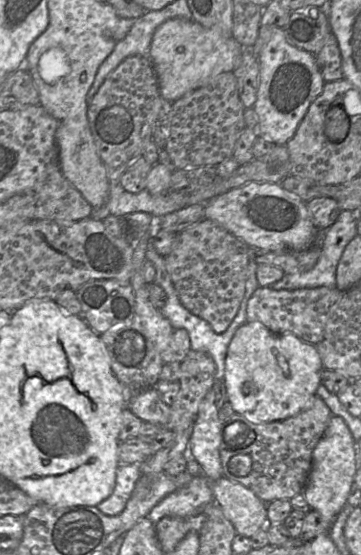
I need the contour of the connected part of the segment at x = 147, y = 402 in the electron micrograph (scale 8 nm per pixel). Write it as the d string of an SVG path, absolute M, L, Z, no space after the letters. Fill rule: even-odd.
M155 387L135 396L127 408L142 421L153 424L165 425L171 415L170 406L163 402Z

